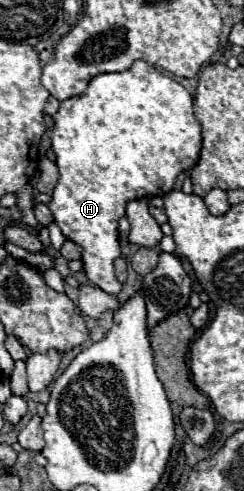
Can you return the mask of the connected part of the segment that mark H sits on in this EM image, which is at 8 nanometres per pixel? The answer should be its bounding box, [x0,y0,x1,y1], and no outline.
[48,61,200,295]

